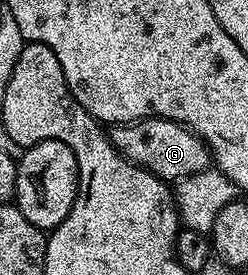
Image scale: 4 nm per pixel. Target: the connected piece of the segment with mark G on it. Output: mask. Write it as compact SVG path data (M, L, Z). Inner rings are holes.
M138 119L135 123L119 123L109 128L108 134L110 144L125 159L151 171L157 179L165 179L170 185L177 184L184 177L192 177L192 173L207 170L212 163L206 142L190 128L170 119Z

